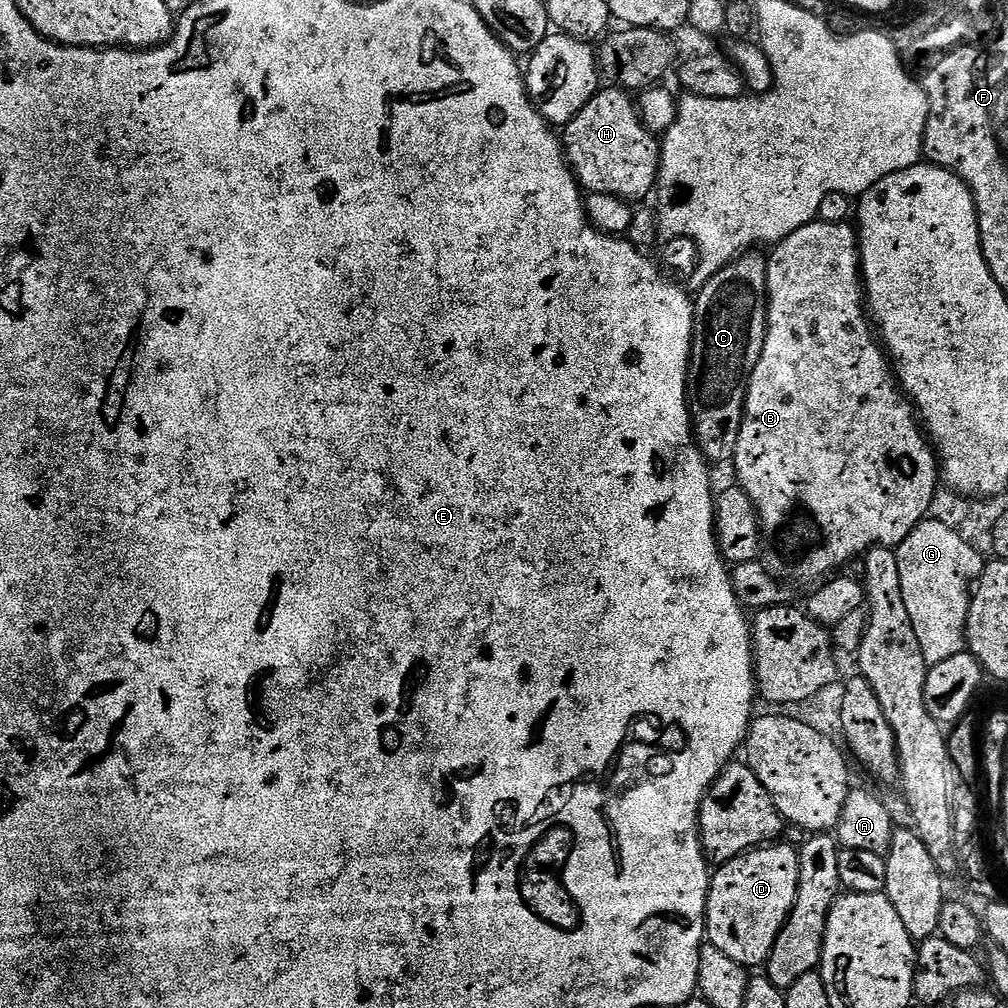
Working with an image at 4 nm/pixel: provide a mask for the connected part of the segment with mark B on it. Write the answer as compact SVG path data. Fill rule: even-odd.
M817 218L817 219L815 219L815 220L813 220L813 221L812 221L812 223L810 223L810 224L807 224L807 225L806 225L806 226L802 226L802 230L794 230L794 234L790 234L790 235L789 235L789 236L787 236L787 238L786 238L786 239L785 239L785 240L781 240L781 241L780 241L780 243L779 243L779 244L777 244L777 245L775 245L775 247L773 247L773 248L772 248L772 249L771 249L771 252L770 252L770 255L769 255L769 256L768 256L768 257L767 257L767 261L768 261L768 325L767 325L767 326L766 326L766 338L765 338L765 339L764 339L764 345L763 345L763 346L762 346L762 358L758 358L758 366L754 366L754 374L753 374L753 375L752 375L752 377L751 377L751 378L750 378L750 382L749 382L749 383L748 383L748 393L747 393L747 394L746 394L746 398L745 398L745 399L744 399L744 417L743 417L743 418L742 418L742 426L741 426L741 427L740 427L740 433L739 433L739 434L738 434L738 446L737 446L737 447L736 447L736 454L735 454L735 457L734 457L734 465L735 465L735 464L736 464L736 480L735 480L735 483L736 483L736 484L737 484L737 485L738 485L738 486L739 486L739 487L740 487L740 489L742 489L742 491L743 491L743 492L745 492L745 494L746 494L746 495L748 495L748 497L749 497L749 498L750 498L750 502L751 502L751 503L752 503L752 504L753 504L753 506L755 506L755 508L756 508L756 516L757 516L757 517L758 517L758 518L759 518L759 519L760 519L760 535L761 535L761 537L762 537L762 540L763 540L763 543L764 543L764 544L765 544L765 545L766 545L766 547L765 547L765 548L764 548L764 549L763 549L763 552L762 552L762 563L763 563L763 565L764 565L764 567L765 567L765 568L767 568L767 569L768 569L768 571L769 571L769 572L771 572L771 573L772 573L772 575L773 575L773 576L775 576L775 577L776 577L776 579L777 579L777 580L779 580L779 581L781 581L781 582L791 582L791 583L792 583L792 584L793 584L793 585L796 585L796 584L808 584L808 583L810 583L810 582L811 582L811 580L816 580L816 579L818 579L818 578L819 578L819 576L822 576L822 577L821 577L821 578L824 578L824 577L827 577L827 576L828 576L828 575L829 575L829 574L832 574L832 573L835 573L835 572L836 572L836 571L837 571L837 570L840 570L840 569L836 569L836 570L835 570L835 568L840 568L840 567L842 567L842 566L843 566L843 564L848 564L848 563L850 563L850 562L851 562L851 560L852 560L852 559L854 559L854 558L855 558L855 556L857 556L857 558L860 558L860 557L863 557L863 556L864 556L864 555L865 555L865 553L867 553L867 551L868 551L868 549L870 549L870 548L874 548L874 547L877 547L877 546L879 546L879 547L882 547L882 548L890 548L890 549L895 549L895 548L896 548L896 547L897 547L897 546L898 546L898 545L900 545L900 543L901 543L901 542L903 542L903 541L904 541L904 540L905 540L905 539L906 539L906 537L908 537L908 536L909 536L909 535L910 535L910 533L911 533L911 532L912 532L912 530L913 530L913 528L915 528L915 527L916 527L916 525L917 525L917 524L919 524L919 523L920 523L920 521L921 521L921 520L923 520L923 519L925 519L925 517L927 517L927 515L928 515L928 507L929 507L929 506L930 506L930 504L931 504L931 500L932 500L932 499L934 499L934 497L935 497L935 494L936 494L936 492L937 492L937 489L938 489L938 457L937 457L937 455L936 455L936 453L935 453L935 451L934 451L934 449L933 449L933 447L932 447L932 445L931 445L931 443L929 443L929 441L928 441L928 440L927 440L927 439L926 439L926 433L925 433L925 431L924 431L924 429L923 429L923 427L922 427L922 424L921 424L921 421L920 421L920 420L919 420L919 419L918 419L918 416L917 416L917 413L916 413L916 412L915 412L915 411L914 411L914 405L913 405L913 403L912 403L912 401L911 401L911 400L909 400L909 399L908 399L908 397L907 397L907 396L905 396L905 395L904 395L904 393L903 393L903 391L902 391L902 389L901 389L901 387L900 387L900 385L899 385L899 383L898 383L898 381L897 381L897 378L896 378L896 374L895 374L895 372L893 372L893 371L892 371L892 366L891 366L891 363L890 363L890 361L889 361L889 359L888 359L888 357L887 357L887 355L886 355L886 353L885 353L885 351L884 351L884 349L883 349L883 347L882 347L882 345L881 345L881 343L880 343L880 341L879 341L879 339L878 339L878 336L877 336L877 333L876 333L876 332L875 332L875 331L874 331L874 325L873 325L873 323L872 323L872 321L871 321L871 319L870 319L870 317L869 317L869 314L868 314L868 310L867 310L867 307L866 307L866 297L865 297L865 294L864 294L864 290L863 290L863 287L862 287L862 273L861 273L861 270L860 270L860 241L859 241L859 239L858 239L858 232L857 232L857 229L856 229L856 228L855 228L855 227L853 227L853 225L852 225L852 224L851 224L851 223L848 223L848 222L841 222L841 223L838 223L838 224L827 224L827 223L826 223L826 222L822 222L822 221L821 221L821 220L820 220L820 219L818 219L818 218Z

